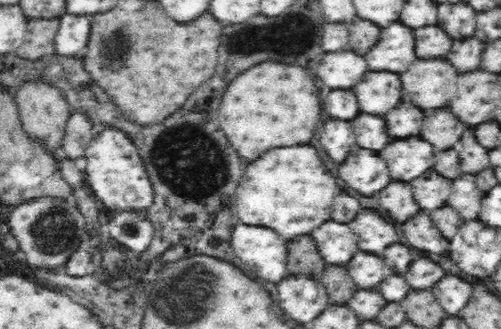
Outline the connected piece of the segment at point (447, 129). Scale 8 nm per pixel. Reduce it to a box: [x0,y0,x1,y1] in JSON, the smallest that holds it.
[421,109,473,149]

